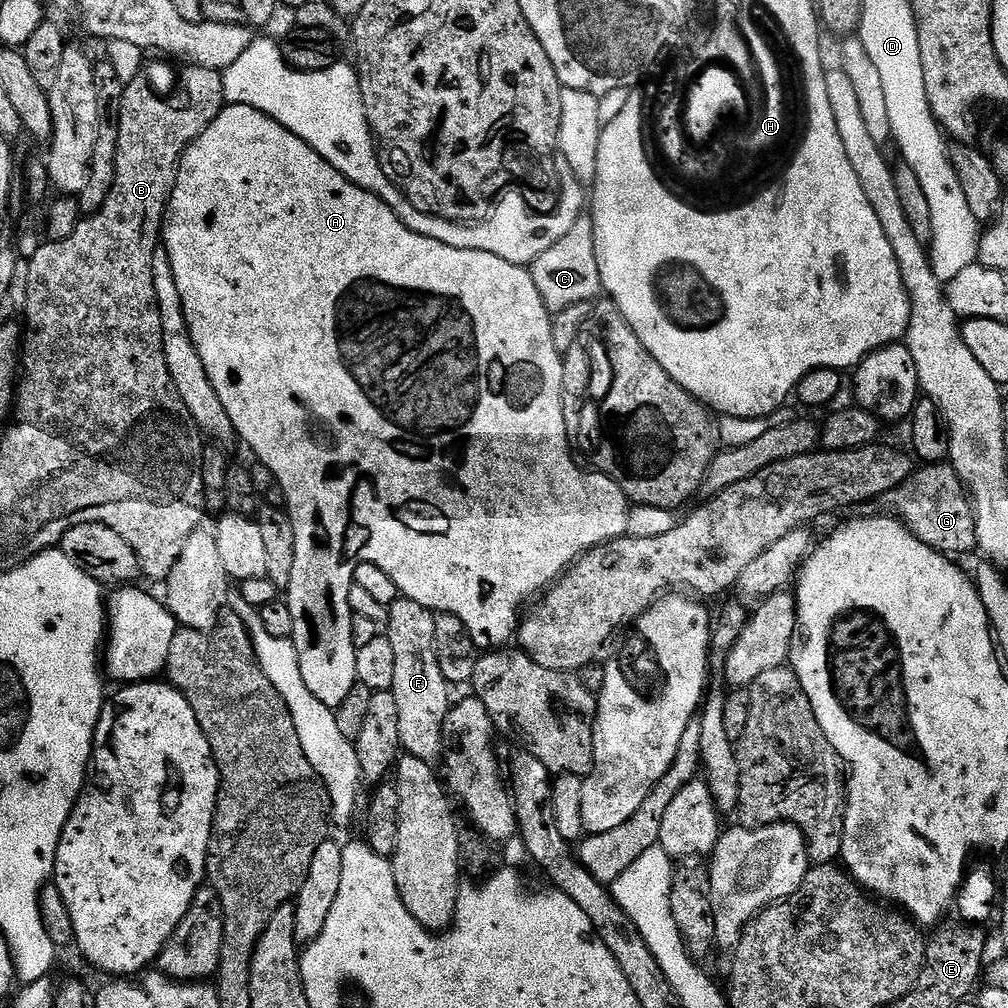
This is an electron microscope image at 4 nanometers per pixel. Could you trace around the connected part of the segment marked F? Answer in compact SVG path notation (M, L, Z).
M403 598L388 608L386 635L394 646L394 682L391 692L398 701L398 730L403 751L429 762L443 757L446 752L446 725L450 699L448 679L438 666L434 622L436 616L426 606Z

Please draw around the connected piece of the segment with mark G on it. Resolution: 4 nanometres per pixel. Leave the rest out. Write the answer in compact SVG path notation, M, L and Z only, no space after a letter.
M941 462L917 467L902 486L886 493L882 500L883 503L892 504L891 511L903 519L909 532L914 533L923 544L936 552L961 558L967 552L977 551L976 515L972 509L972 498L960 481L960 475L952 469L951 463Z

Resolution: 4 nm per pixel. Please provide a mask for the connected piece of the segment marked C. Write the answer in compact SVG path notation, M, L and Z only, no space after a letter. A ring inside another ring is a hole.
M582 214L564 237L558 238L542 258L530 266L538 290L544 298L548 311L555 314L575 304L595 301L601 295L598 254L594 250L594 226L591 215Z

